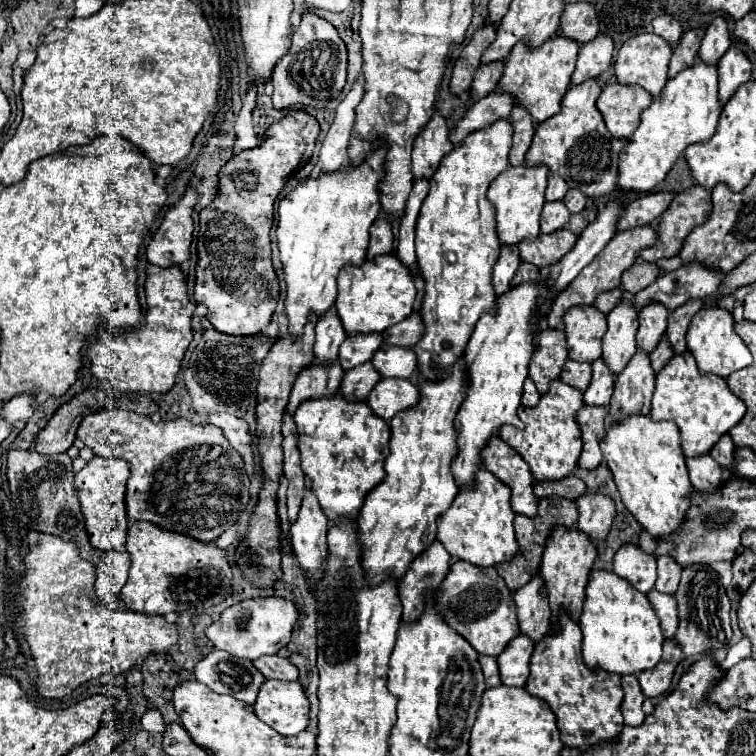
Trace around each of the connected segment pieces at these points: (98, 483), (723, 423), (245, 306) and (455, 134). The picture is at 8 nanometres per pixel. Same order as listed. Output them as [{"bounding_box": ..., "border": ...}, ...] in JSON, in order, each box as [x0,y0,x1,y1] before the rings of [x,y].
[{"bounding_box":[74,457,130,551],"border":[[[94,457],[86,463],[86,467],[76,473],[74,487],[82,505],[82,513],[86,519],[86,531],[90,535],[90,543],[100,551],[126,551],[126,481],[130,477],[130,465],[122,459],[112,457]]]},{"bounding_box":[650,351,746,467],"border":[[[688,351],[674,355],[666,363],[666,369],[662,369],[662,373],[656,375],[656,389],[652,395],[650,417],[654,421],[672,419],[678,425],[682,451],[686,457],[694,457],[710,451],[710,455],[714,457],[714,461],[718,461],[720,467],[730,467],[734,455],[734,443],[730,435],[722,435],[722,433],[728,433],[744,417],[744,413],[746,413],[744,401],[738,399],[728,389],[726,379],[710,373],[700,373],[694,357]]]},{"bounding_box":[194,109,318,335],"border":[[[294,109],[268,127],[264,143],[236,153],[220,169],[216,199],[200,211],[194,287],[194,297],[208,307],[208,319],[216,331],[256,335],[270,323],[278,303],[278,275],[270,249],[274,201],[294,169],[312,157],[318,135],[316,117]]]},{"bounding_box":[450,87,514,145],"border":[[[500,87],[494,89],[488,97],[478,99],[472,105],[472,109],[468,109],[466,115],[458,121],[458,125],[454,125],[454,129],[450,131],[450,141],[454,145],[460,145],[468,133],[482,129],[496,119],[508,117],[512,107],[514,107],[514,95],[502,91]]]}]

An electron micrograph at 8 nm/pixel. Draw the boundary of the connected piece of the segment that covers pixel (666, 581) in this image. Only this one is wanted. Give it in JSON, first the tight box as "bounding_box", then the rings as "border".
{"bounding_box":[656,555,682,593],"border":[[[668,555],[658,557],[658,581],[656,589],[662,593],[674,593],[680,583],[680,571],[682,567]]]}

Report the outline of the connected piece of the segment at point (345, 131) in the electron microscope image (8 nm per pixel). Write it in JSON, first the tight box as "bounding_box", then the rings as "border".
{"bounding_box":[318,79,364,173],"border":[[[356,79],[350,93],[344,97],[344,101],[336,109],[334,123],[330,125],[330,131],[326,139],[322,141],[322,149],[318,155],[318,167],[324,173],[336,171],[348,163],[348,141],[352,135],[352,127],[356,121],[354,109],[364,97],[364,81]]]}

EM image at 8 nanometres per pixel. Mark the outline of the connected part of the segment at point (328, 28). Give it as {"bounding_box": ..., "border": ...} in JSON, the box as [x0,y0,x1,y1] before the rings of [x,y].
{"bounding_box":[272,13,346,109],"border":[[[302,13],[300,25],[292,33],[290,53],[274,65],[272,83],[272,105],[276,109],[292,105],[326,107],[332,99],[338,99],[346,85],[346,43],[340,39],[336,27],[314,13]]]}

